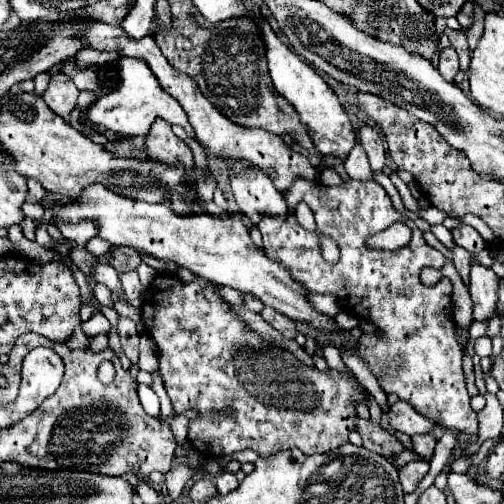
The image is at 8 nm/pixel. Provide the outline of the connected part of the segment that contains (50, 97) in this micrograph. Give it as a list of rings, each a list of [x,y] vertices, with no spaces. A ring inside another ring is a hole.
[[[58,72],[56,76],[52,76],[50,86],[42,98],[58,116],[62,116],[64,120],[70,120],[70,112],[76,108],[78,94],[80,90],[74,86],[72,78]]]

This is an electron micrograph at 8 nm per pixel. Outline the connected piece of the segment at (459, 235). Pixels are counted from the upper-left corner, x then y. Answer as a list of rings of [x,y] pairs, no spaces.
[[[456,226],[456,228],[452,228],[452,238],[454,238],[454,244],[466,248],[468,252],[480,252],[480,250],[486,248],[484,238],[472,226]]]

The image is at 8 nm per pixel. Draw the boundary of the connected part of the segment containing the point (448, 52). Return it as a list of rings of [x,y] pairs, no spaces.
[[[446,48],[440,52],[440,64],[438,64],[438,70],[440,74],[448,80],[448,82],[454,82],[454,76],[458,74],[458,56],[452,48]]]

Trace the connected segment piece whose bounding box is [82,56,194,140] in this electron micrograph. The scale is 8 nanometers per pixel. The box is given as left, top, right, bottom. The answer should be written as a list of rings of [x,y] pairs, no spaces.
[[[128,56],[120,58],[118,72],[122,78],[120,86],[90,106],[86,122],[82,124],[86,130],[94,130],[94,126],[106,126],[108,130],[116,132],[122,140],[138,138],[138,136],[148,134],[148,130],[156,118],[164,118],[168,124],[180,124],[186,130],[186,134],[190,138],[194,138],[194,130],[188,122],[186,112],[182,110],[182,106],[178,104],[176,98],[172,98],[168,92],[164,92],[164,88],[160,88],[160,82],[156,80],[156,76],[148,68],[148,64],[144,64],[144,60],[136,60],[136,58],[128,58]]]

